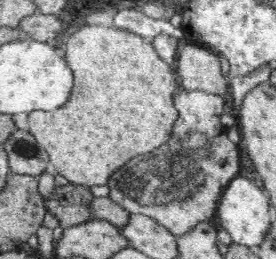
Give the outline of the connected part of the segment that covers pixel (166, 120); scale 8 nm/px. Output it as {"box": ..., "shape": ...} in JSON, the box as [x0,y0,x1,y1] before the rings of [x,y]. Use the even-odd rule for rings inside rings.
{"box":[27,25,181,187],"shape":[[[93,25],[93,27],[89,27],[89,31],[87,31],[87,27],[73,31],[73,35],[65,37],[63,41],[65,41],[65,61],[67,61],[69,69],[73,71],[71,93],[68,95],[64,105],[60,106],[59,109],[36,110],[33,113],[29,113],[27,119],[29,131],[35,136],[37,145],[40,145],[47,152],[53,167],[57,169],[60,175],[68,179],[69,182],[87,187],[106,185],[107,177],[120,165],[126,164],[127,158],[147,153],[150,149],[155,149],[155,146],[163,142],[164,138],[167,138],[168,134],[171,133],[171,126],[175,124],[177,119],[173,96],[177,89],[181,89],[179,81],[177,80],[177,75],[171,70],[171,66],[157,53],[152,43],[139,35],[135,35],[132,31],[119,31],[119,29],[113,29],[113,27],[97,25],[97,33],[95,33],[95,25]]]}

